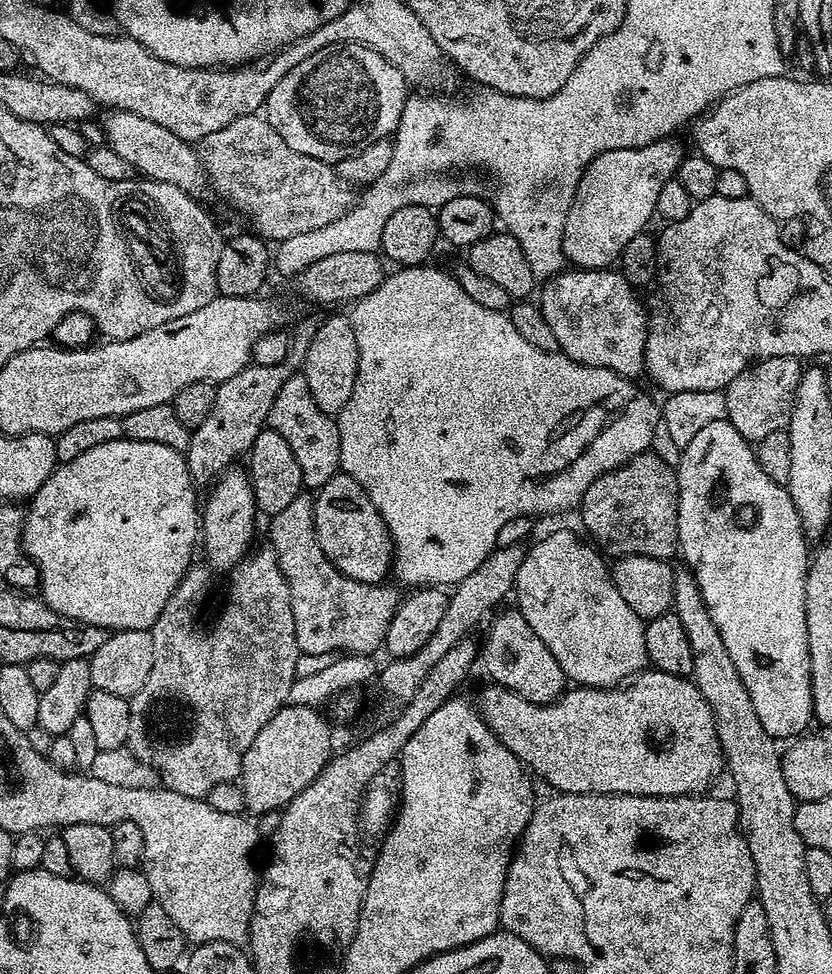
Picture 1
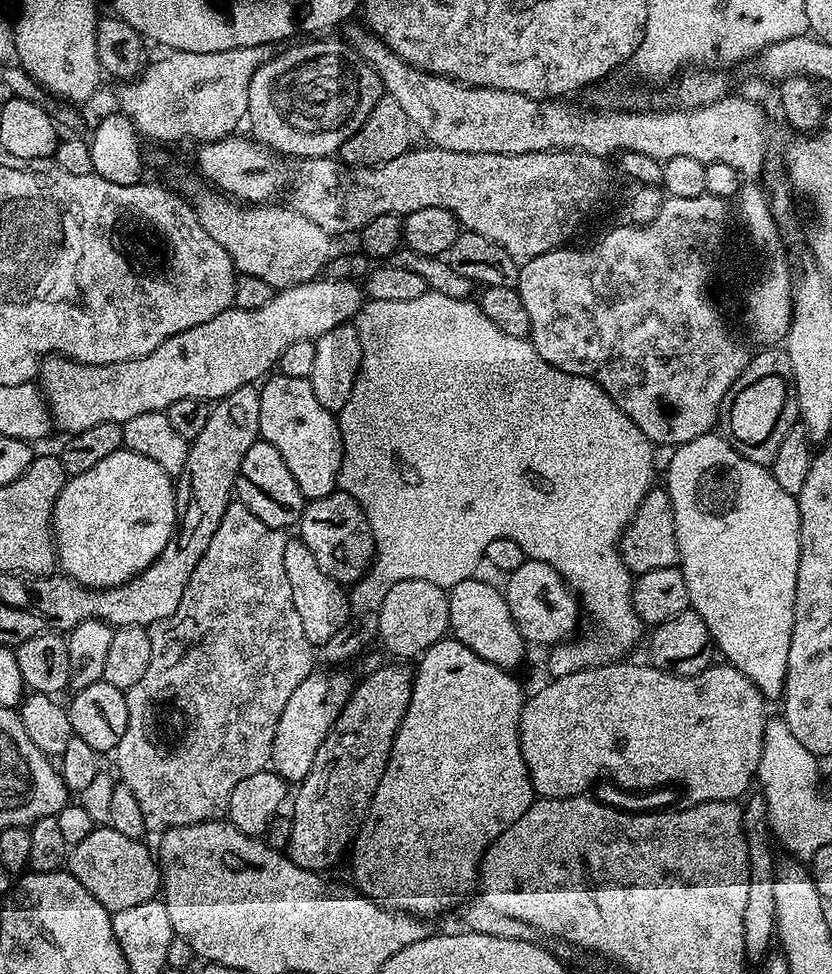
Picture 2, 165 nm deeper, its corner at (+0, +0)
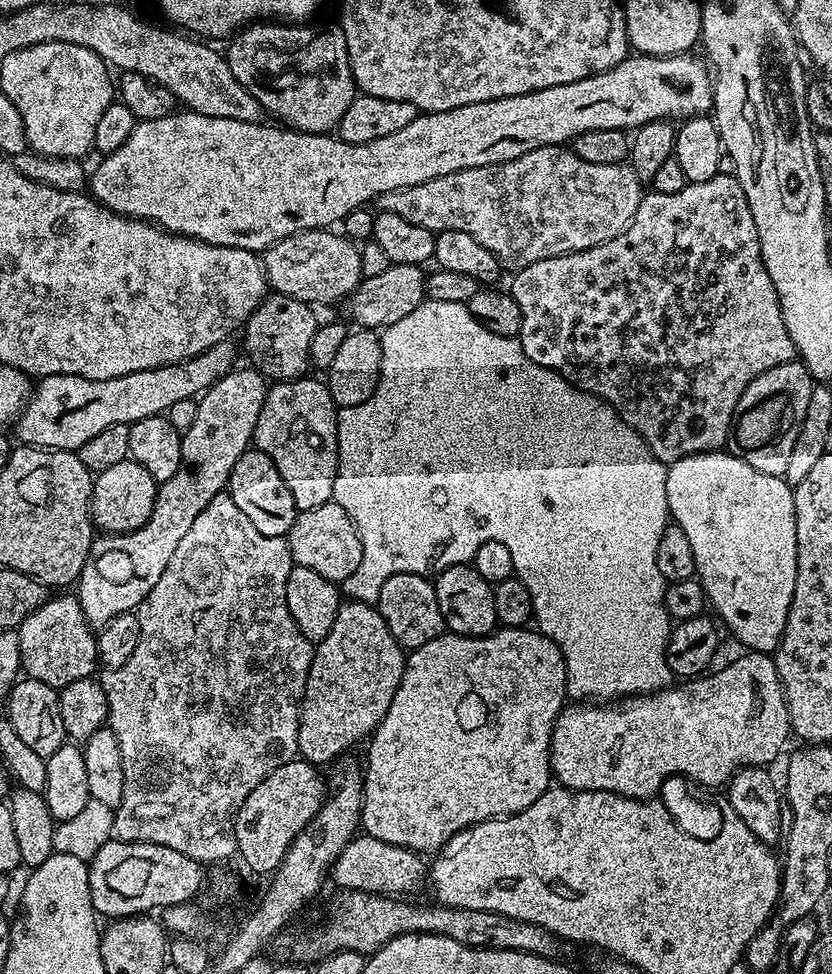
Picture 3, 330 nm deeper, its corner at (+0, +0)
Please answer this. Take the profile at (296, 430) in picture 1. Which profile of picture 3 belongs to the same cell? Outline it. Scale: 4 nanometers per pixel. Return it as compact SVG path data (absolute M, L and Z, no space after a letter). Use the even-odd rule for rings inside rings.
M312 379L281 380L273 383L262 402L254 437L255 447L266 453L270 462L274 462L274 466L278 466L282 482L286 482L290 494L294 494L294 502L301 512L314 510L314 506L322 506L332 500L334 478L338 470L338 434L336 433L338 409L332 401L327 383L323 379Z

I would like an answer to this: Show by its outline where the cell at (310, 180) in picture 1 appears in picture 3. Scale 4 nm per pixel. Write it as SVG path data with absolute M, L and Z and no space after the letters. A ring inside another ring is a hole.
M557 146L530 150L530 154L522 154L522 158L510 162L463 168L454 174L442 174L442 178L430 178L430 182L418 186L387 192L379 196L378 208L398 214L406 218L406 222L414 222L414 226L422 226L434 234L470 234L474 242L482 242L482 246L494 254L501 269L519 270L530 266L530 262L581 252L622 234L638 210L641 195L642 183L628 162L598 166L598 162L578 158L571 147Z

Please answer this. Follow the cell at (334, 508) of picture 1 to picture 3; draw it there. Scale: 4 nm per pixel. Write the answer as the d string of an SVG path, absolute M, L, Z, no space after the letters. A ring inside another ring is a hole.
M334 502L314 506L314 510L297 511L296 521L292 529L288 531L286 539L290 546L293 565L306 566L310 570L314 570L314 574L322 574L322 578L333 582L343 582L346 578L350 578L354 574L354 570L358 570L358 562L362 562L362 538L354 526L350 514L346 514L346 510L342 510L342 506L338 506Z

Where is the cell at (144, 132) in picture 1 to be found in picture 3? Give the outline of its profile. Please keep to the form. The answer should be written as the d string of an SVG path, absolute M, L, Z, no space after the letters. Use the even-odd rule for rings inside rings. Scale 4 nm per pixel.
M315 228L309 232L290 234L264 249L264 279L272 292L298 298L309 306L336 304L340 299L341 303L361 282L360 251L353 241L336 230Z

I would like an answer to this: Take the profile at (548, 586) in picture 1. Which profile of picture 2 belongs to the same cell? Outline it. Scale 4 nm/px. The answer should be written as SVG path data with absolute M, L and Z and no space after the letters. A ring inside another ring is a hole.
M525 559L524 564L518 566L518 570L507 573L506 580L508 585L503 585L502 591L510 606L512 621L518 626L518 630L529 645L556 646L573 635L571 632L576 628L578 596L560 577L560 572L554 570L554 566L546 562Z

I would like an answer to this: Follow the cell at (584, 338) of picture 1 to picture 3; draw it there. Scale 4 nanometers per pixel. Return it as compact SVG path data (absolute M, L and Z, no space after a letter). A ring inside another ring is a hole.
M732 174L715 176L710 178L710 182L685 183L678 194L645 191L640 197L640 205L631 224L622 234L581 252L542 258L542 262L530 262L530 266L519 269L513 276L516 277L512 280L510 291L514 302L518 302L518 310L522 312L518 339L526 358L538 362L538 366L554 370L575 388L604 400L644 439L654 458L661 460L665 466L673 464L675 460L693 456L696 452L723 449L729 443L736 407L746 386L750 386L750 382L754 382L758 374L797 359L794 342L790 334L786 334L786 322L782 322L782 310L778 294L774 290L774 282L762 262L754 214L750 214L746 194Z

